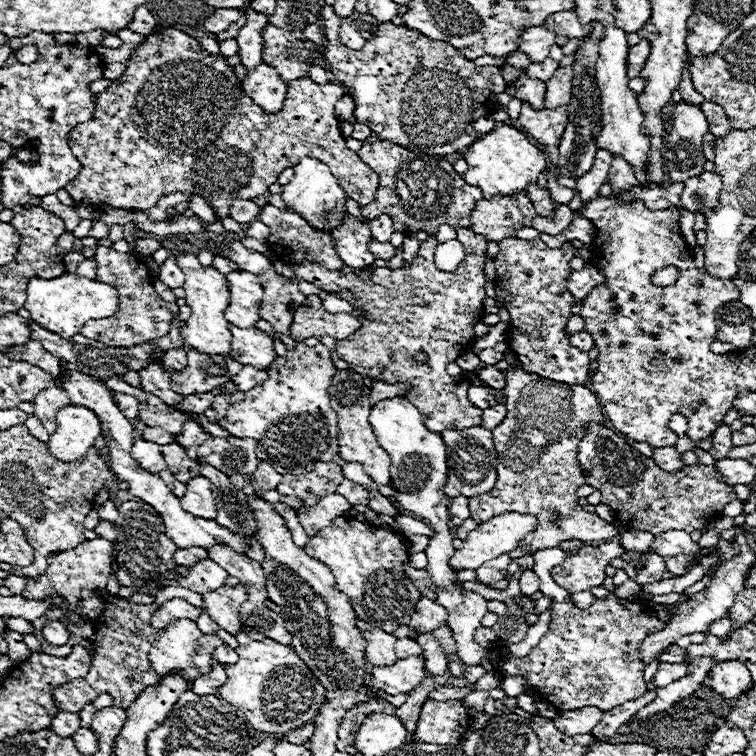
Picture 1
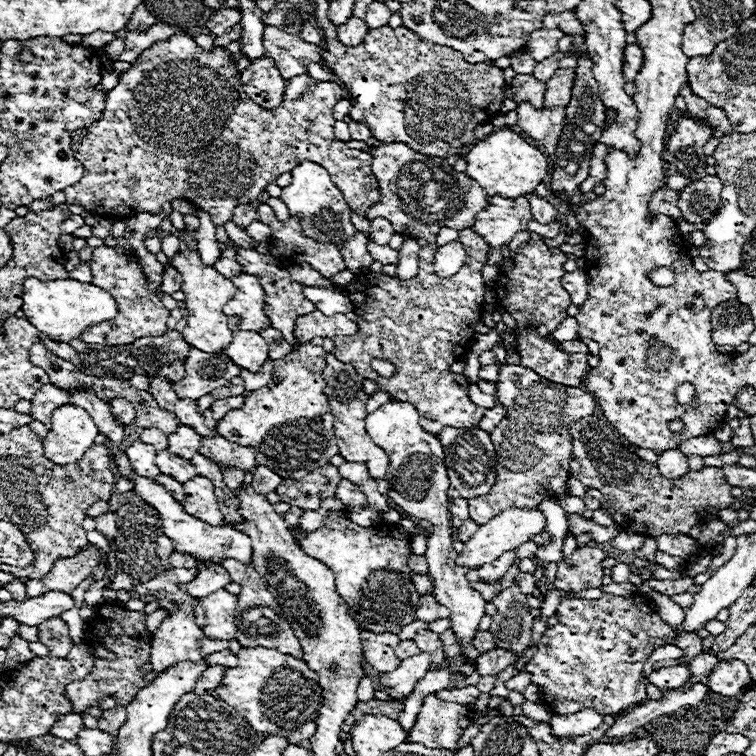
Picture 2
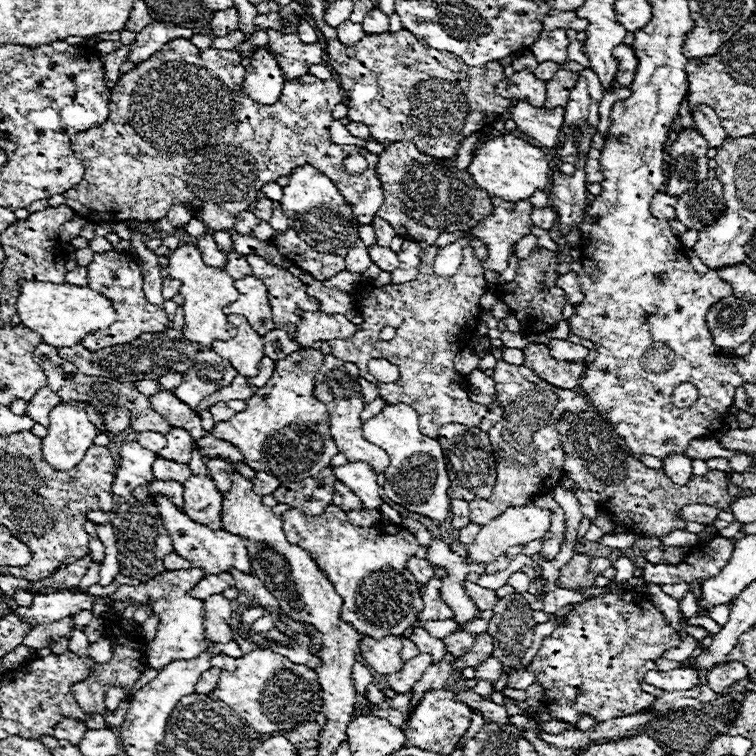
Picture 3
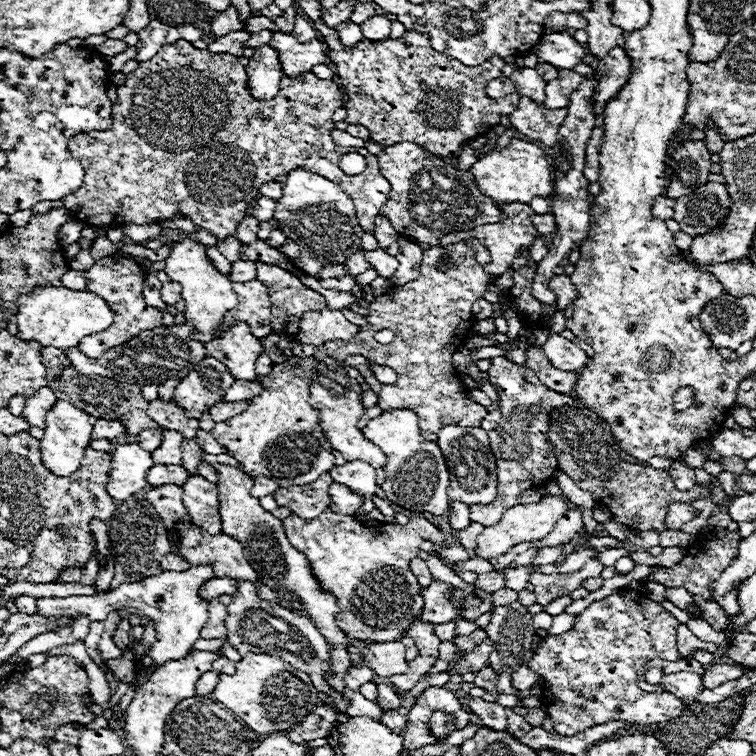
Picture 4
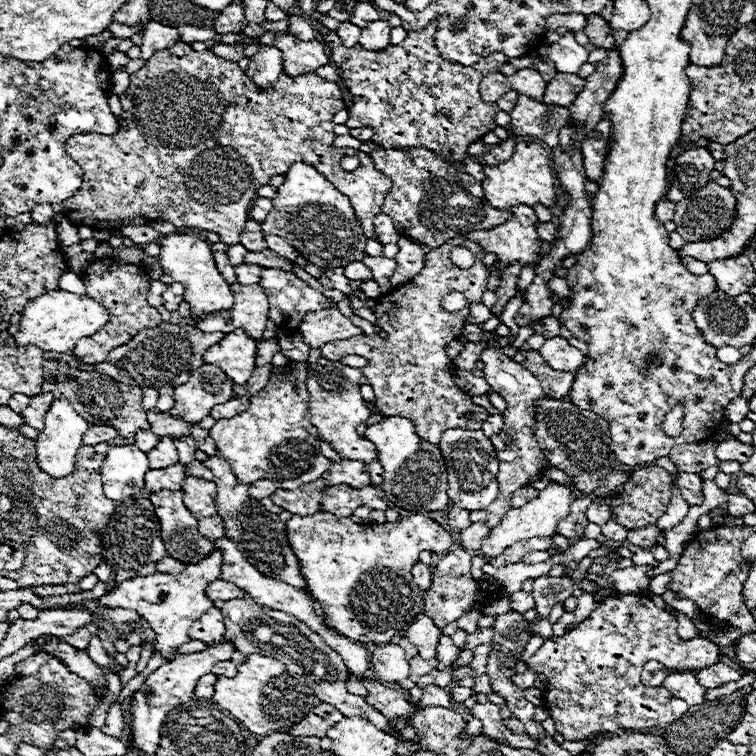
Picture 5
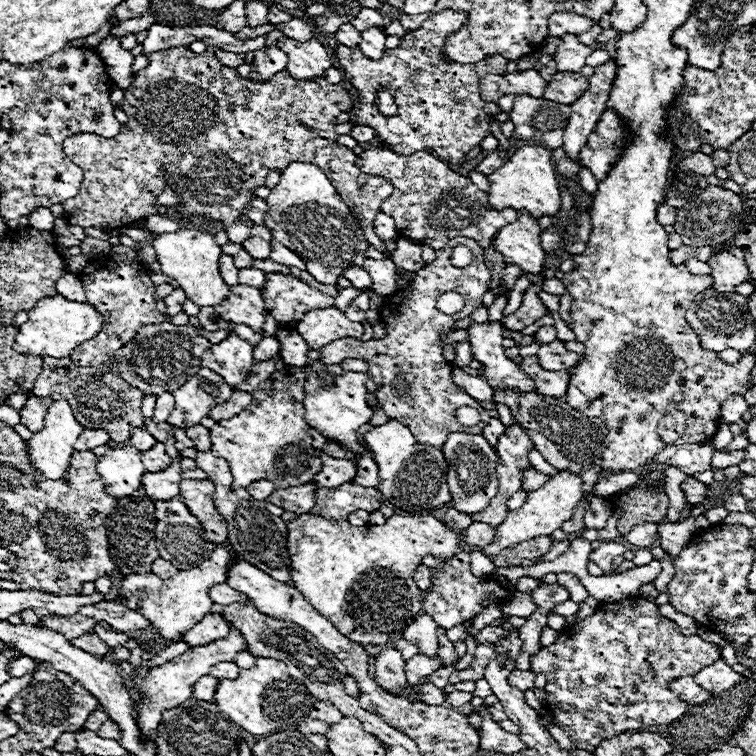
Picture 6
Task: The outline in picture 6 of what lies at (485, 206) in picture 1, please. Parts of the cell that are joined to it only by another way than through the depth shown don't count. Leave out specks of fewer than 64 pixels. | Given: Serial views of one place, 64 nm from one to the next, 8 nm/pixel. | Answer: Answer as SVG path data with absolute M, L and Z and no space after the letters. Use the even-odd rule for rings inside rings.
M518 210L516 222L496 232L492 248L504 256L506 264L518 264L524 272L538 274L546 252L540 246L540 226L526 210Z

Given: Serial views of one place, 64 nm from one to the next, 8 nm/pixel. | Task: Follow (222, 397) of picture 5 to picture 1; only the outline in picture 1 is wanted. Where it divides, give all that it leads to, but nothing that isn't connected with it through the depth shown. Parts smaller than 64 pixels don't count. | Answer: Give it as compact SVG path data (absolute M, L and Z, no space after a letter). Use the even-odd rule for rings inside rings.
M196 350L188 352L188 364L180 372L172 372L172 390L178 394L198 394L208 392L242 370L242 364L230 356L220 354L200 354Z

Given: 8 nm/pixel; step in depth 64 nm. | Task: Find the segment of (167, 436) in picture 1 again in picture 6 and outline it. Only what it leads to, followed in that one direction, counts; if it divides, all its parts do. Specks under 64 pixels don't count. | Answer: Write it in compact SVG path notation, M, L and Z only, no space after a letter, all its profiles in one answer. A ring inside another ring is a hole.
M134 428L130 442L134 448L140 448L140 452L146 452L148 448L152 448L156 444L156 438L150 436L144 428Z

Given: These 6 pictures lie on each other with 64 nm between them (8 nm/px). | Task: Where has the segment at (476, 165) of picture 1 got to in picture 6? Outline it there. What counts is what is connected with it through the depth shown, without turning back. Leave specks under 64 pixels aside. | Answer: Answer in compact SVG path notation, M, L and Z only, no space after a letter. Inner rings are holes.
M522 146L514 152L514 156L498 170L488 176L490 192L488 202L496 210L514 208L514 210L528 210L532 216L550 214L554 216L560 210L560 190L554 172L554 164L550 152L542 146Z

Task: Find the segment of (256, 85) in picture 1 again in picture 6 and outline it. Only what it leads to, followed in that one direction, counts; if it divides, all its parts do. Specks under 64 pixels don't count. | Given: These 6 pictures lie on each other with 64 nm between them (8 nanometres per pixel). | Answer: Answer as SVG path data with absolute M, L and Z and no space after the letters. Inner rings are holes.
M264 46L254 52L250 78L254 82L268 82L284 68L286 68L286 54L276 46Z

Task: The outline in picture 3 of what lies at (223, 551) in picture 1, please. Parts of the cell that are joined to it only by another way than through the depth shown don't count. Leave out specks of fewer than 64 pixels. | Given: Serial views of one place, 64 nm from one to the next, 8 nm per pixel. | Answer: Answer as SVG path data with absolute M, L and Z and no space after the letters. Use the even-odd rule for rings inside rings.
M236 568L228 570L234 580L236 580L236 588L240 590L238 598L232 602L232 610L234 612L244 612L246 608L266 608L266 610L274 610L274 614L280 614L280 618L286 618L276 602L276 598L266 590L266 586L262 584L262 580L256 574L244 574Z

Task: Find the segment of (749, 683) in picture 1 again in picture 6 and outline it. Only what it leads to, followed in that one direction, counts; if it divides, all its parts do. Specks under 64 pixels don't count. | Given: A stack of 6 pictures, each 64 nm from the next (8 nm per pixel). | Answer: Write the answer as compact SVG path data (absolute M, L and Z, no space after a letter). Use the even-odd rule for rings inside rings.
M716 660L716 664L708 666L708 668L702 668L694 680L696 684L700 684L702 688L708 688L708 692L712 694L720 694L724 690L730 690L734 688L736 684L742 682L742 674L734 672L728 664L724 664L722 660Z

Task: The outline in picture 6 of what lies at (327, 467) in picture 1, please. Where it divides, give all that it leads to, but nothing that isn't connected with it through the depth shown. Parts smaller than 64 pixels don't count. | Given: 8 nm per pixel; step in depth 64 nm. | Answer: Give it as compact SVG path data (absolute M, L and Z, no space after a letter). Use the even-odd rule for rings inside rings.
M308 482L302 486L294 486L294 488L276 488L272 492L272 496L268 496L268 502L280 506L282 510L294 512L294 514L308 514L314 508L314 494L316 494L318 486Z

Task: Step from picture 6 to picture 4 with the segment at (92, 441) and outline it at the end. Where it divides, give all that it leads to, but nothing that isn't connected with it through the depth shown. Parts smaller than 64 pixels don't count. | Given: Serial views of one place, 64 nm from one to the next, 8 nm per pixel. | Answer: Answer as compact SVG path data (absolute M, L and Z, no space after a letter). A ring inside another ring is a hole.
M94 420L94 432L92 432L92 440L96 438L116 438L120 434L124 434L124 424L120 420Z

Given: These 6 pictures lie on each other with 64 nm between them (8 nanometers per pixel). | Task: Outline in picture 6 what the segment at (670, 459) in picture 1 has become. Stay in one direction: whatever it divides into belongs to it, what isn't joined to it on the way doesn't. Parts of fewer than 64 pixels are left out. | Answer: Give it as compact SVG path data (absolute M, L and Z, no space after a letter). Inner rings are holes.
M692 476L684 478L682 490L684 490L684 496L686 496L688 504L698 506L698 504L702 504L706 500L706 484L702 484L700 480L696 480Z

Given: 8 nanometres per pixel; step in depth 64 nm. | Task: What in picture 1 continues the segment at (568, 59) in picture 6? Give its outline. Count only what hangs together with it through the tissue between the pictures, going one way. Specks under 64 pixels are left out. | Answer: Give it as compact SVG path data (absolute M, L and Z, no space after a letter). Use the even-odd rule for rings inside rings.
M532 26L522 30L518 36L518 52L526 54L532 62L542 62L548 56L550 46L554 44L556 34L552 30L546 30L544 26Z

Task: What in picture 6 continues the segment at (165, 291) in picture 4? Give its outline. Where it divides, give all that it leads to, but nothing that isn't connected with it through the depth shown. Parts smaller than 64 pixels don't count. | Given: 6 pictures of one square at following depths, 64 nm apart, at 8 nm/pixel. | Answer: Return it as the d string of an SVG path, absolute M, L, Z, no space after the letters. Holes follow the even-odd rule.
M174 288L174 292L164 298L164 304L166 304L166 308L168 308L166 314L168 314L168 316L178 314L178 312L182 310L182 304L184 304L184 302L186 302L184 290L182 290L182 288Z

